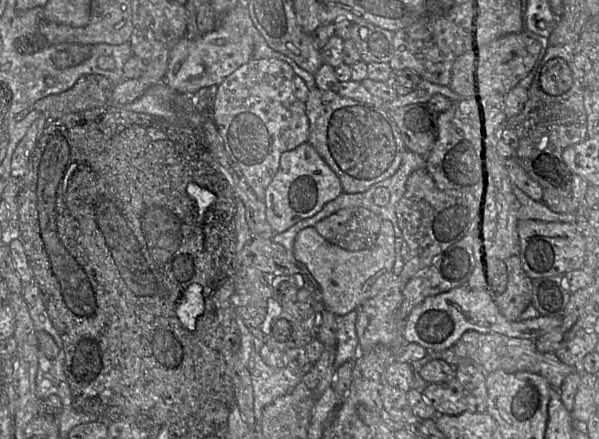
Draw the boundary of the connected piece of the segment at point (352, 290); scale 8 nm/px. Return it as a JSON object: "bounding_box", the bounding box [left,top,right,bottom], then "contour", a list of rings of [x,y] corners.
{"bounding_box":[294,220,396,315],"contour":[[[382,220],[380,231],[375,244],[361,251],[347,251],[323,238],[314,227],[308,227],[300,231],[294,244],[295,257],[304,263],[321,288],[321,300],[326,309],[335,315],[345,315],[357,307],[365,300],[376,296],[388,282],[393,274],[396,259],[395,234],[390,221]]]}

